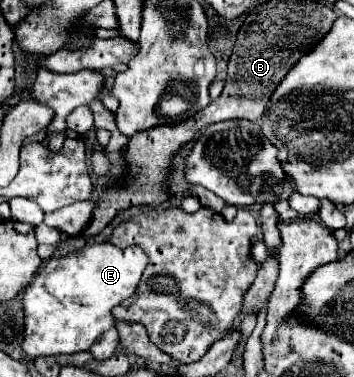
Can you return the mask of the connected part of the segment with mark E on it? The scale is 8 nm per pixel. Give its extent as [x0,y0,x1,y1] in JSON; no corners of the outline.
[23,243,147,357]

